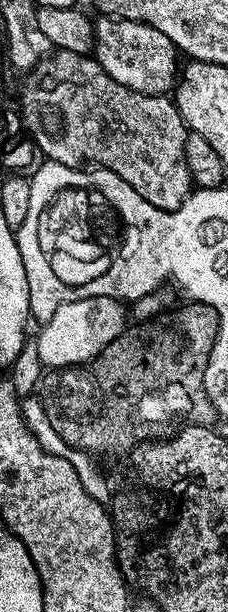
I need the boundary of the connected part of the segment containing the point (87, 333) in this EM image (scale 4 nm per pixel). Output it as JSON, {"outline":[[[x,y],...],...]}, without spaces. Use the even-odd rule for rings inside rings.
{"outline":[[[86,297],[64,301],[63,305],[57,307],[53,317],[39,329],[39,338],[34,338],[39,365],[53,370],[92,361],[104,347],[113,343],[113,339],[120,337],[124,329],[128,328],[129,313],[123,309],[126,309],[124,302],[117,301],[114,297]]]}

